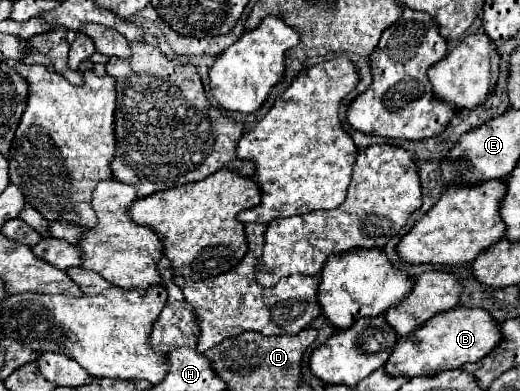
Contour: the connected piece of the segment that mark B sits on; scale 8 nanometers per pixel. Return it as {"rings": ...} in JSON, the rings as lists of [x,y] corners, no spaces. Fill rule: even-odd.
{"rings":[[[454,307],[428,319],[420,329],[408,337],[400,337],[388,363],[384,365],[390,375],[436,375],[446,369],[460,369],[470,361],[480,361],[500,343],[500,327],[492,321],[490,313],[470,307]]]}

